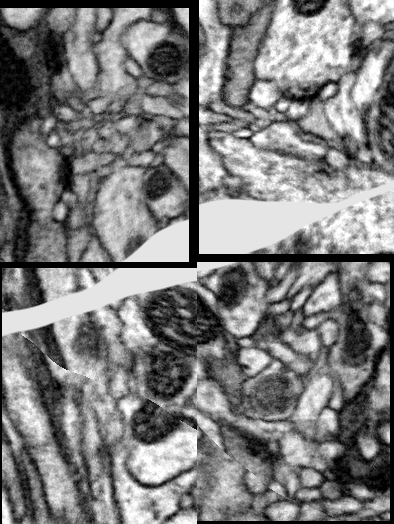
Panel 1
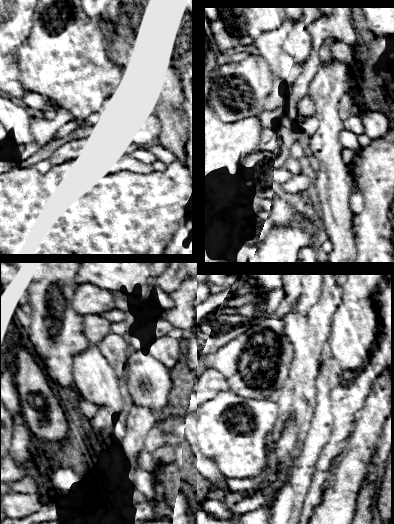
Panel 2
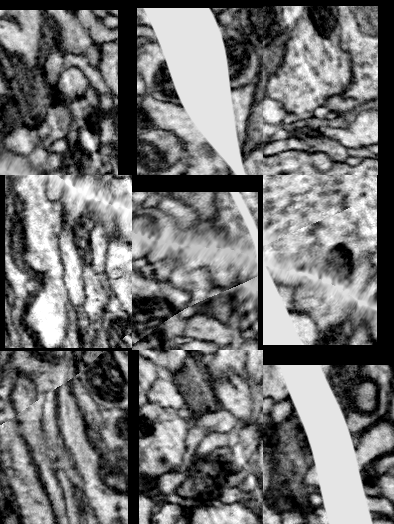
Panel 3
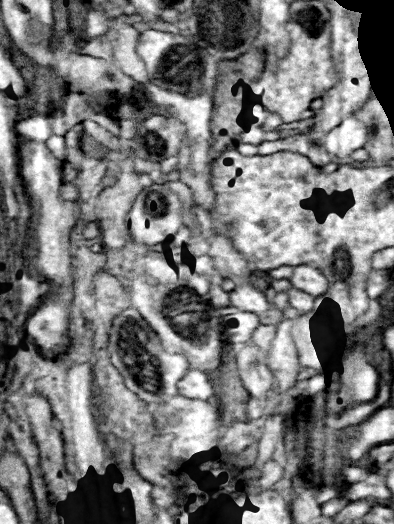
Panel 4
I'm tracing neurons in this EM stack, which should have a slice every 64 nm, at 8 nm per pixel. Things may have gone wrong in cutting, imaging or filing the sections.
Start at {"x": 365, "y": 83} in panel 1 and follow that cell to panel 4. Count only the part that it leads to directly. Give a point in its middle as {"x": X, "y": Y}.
{"x": 350, "y": 135}

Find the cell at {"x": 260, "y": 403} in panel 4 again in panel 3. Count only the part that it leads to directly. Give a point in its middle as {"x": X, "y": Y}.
{"x": 221, "y": 421}

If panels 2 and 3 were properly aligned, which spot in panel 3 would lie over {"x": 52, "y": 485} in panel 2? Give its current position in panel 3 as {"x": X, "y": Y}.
{"x": 365, "y": 465}

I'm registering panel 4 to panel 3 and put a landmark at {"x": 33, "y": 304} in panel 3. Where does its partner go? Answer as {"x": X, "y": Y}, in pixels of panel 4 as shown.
{"x": 36, "y": 311}

